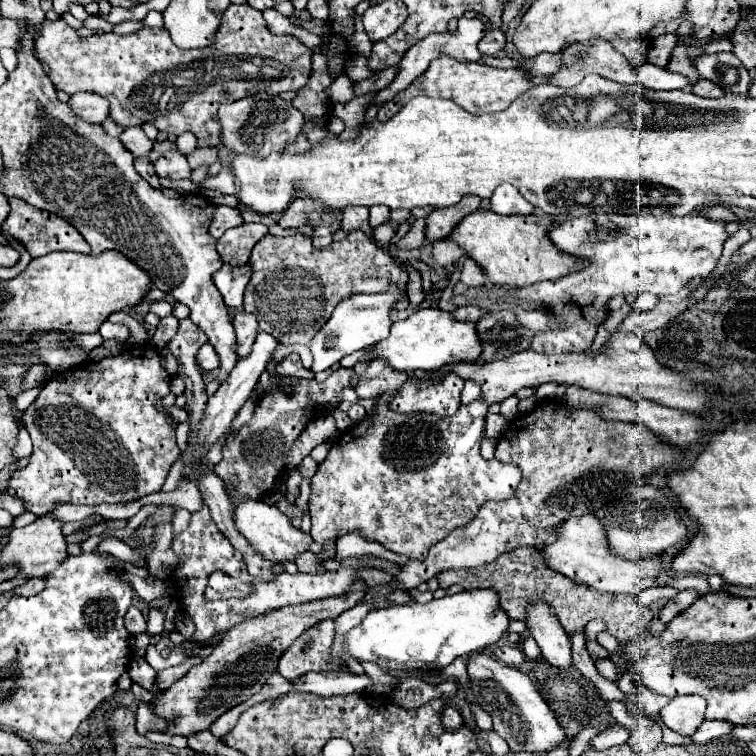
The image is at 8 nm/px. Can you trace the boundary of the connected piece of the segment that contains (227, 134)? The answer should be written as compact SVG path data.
M256 93L252 97L238 99L234 103L224 103L218 109L218 119L222 125L222 137L220 143L236 153L252 153L258 157L268 157L274 151L284 149L288 143L292 143L298 135L298 131L304 125L304 117L298 109L292 107L290 101L284 101L274 95Z

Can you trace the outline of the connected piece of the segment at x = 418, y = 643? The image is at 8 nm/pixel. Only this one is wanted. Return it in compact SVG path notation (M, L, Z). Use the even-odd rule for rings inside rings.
M492 589L462 591L458 595L446 595L432 599L430 603L392 605L374 609L366 619L350 629L342 643L354 661L374 661L382 667L400 671L420 671L426 667L442 669L456 657L480 651L496 643L508 627L508 615L498 603L498 595Z

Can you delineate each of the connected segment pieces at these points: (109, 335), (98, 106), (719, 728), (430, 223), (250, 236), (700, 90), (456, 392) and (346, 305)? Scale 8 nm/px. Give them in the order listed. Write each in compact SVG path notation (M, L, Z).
M108 321L102 325L102 331L100 331L100 335L102 335L104 339L116 339L118 333L128 333L128 329L126 329L124 325L112 325L112 323L108 323Z
M74 93L68 105L88 123L102 123L108 117L108 101L96 93Z
M704 721L700 725L700 729L696 729L696 733L692 735L692 741L694 743L706 743L706 741L712 741L712 739L718 739L726 733L732 731L732 723L726 723L726 721Z
M468 195L460 203L444 209L434 209L428 219L426 219L426 239L436 241L436 239L446 239L450 231L472 211L480 207L480 197Z
M242 223L238 227L228 229L218 239L218 251L222 261L238 267L248 263L252 247L266 235L268 235L268 227L262 223Z
M700 79L700 81L692 87L692 93L696 93L698 97L722 97L722 95L724 95L724 91L722 91L716 83L712 83L712 81L708 81L708 79Z
M456 373L446 375L440 383L432 379L410 377L390 399L392 411L424 411L436 417L450 417L460 409L464 381Z
M392 287L388 289L386 293L376 293L376 295L356 295L356 297L350 297L346 301L342 301L332 317L326 321L326 325L312 337L308 349L312 351L312 357L314 357L314 363L310 367L310 371L318 373L318 371L324 371L328 367L332 367L336 361L340 361L342 357L354 353L354 351L360 351L360 349L366 349L366 347L372 347L374 343L378 343L380 339L388 337L388 329L392 325L390 321L390 309L392 309L392 303L402 295L400 289Z

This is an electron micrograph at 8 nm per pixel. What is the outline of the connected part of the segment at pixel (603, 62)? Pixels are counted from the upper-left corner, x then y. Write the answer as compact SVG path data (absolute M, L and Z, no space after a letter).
M594 39L588 45L568 45L568 49L562 49L558 55L562 59L562 65L550 77L552 85L574 87L588 73L598 73L612 81L638 83L634 67L624 61L624 55L616 53L608 41Z

